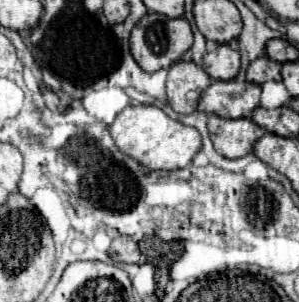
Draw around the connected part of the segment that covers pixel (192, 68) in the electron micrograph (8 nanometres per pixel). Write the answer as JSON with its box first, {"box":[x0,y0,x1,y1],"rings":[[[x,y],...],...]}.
{"box":[167,61,211,113],"rings":[[[177,61],[167,75],[167,97],[177,113],[191,113],[193,105],[187,101],[189,91],[201,91],[211,85],[205,69],[193,61]]]}

